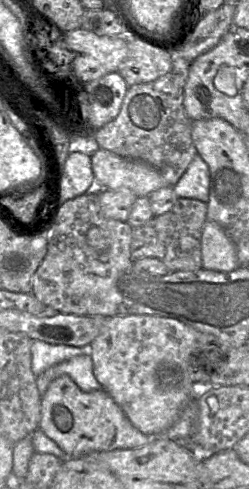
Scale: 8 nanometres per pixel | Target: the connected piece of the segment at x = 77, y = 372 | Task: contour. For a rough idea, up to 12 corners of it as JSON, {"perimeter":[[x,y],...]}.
{"perimeter":[[91,356],[58,363],[36,377],[41,396],[53,380],[69,375],[84,392],[102,389]]}

